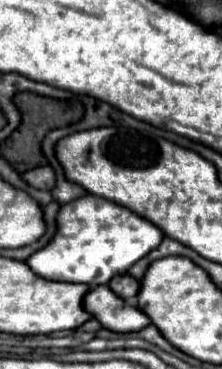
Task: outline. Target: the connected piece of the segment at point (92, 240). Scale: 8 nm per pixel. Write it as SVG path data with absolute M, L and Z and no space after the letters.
M85 194L65 204L59 210L57 220L59 230L55 238L43 250L27 258L31 270L49 280L83 282L89 286L107 284L113 276L125 274L165 238L165 234L147 218L93 194Z

